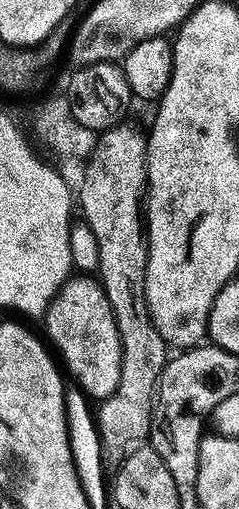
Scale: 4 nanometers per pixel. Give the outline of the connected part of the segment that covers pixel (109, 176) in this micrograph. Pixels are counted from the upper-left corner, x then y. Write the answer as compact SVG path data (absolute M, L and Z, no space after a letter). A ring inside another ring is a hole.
M122 122L100 133L96 148L84 165L85 177L81 180L81 196L79 192L79 212L83 220L94 231L99 244L99 279L107 294L107 302L111 302L111 310L115 314L115 326L121 339L121 373L119 386L111 395L100 401L95 408L95 419L98 436L102 446L102 466L106 473L116 473L117 467L129 457L130 452L138 447L149 434L153 402L157 399L157 383L161 371L165 368L167 345L165 339L155 330L153 318L149 313L145 297L145 279L147 278L147 258L149 257L149 233L145 226L143 205L147 185L145 182L145 141L144 131L140 132L130 122Z

